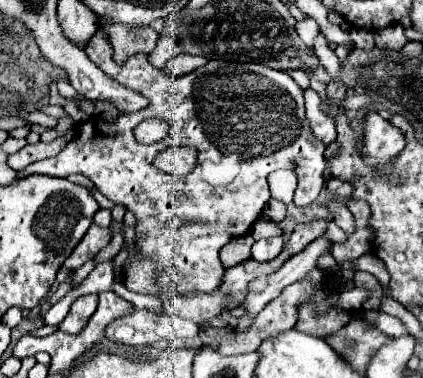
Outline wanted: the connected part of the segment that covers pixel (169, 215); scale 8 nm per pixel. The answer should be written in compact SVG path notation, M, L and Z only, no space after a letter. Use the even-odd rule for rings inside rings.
M100 26L92 40L86 46L86 54L90 60L106 72L110 78L114 78L118 84L136 90L138 94L148 98L148 106L138 112L120 112L114 120L104 120L100 116L92 116L90 120L82 122L78 128L78 136L74 136L64 150L46 160L32 162L28 168L18 172L18 178L24 178L28 174L46 174L56 178L66 178L68 174L84 174L88 176L96 188L110 198L116 204L126 206L136 216L136 242L134 242L134 260L150 258L160 262L162 274L158 276L158 288L170 288L170 294L186 296L190 292L214 292L220 286L220 280L224 276L224 268L220 264L218 252L224 244L228 244L236 236L244 236L250 232L252 224L260 218L266 202L270 200L268 192L268 174L274 168L292 168L298 176L298 188L294 194L296 206L308 206L312 204L324 186L324 142L318 140L312 130L310 122L304 114L304 90L286 74L274 68L268 68L264 64L254 62L226 62L226 60L210 60L206 66L196 68L190 74L184 74L180 78L168 78L164 70L152 66L148 62L148 54L134 54L128 56L124 64L118 64L114 60L114 48L110 42L110 34ZM146 116L162 116L170 122L168 134L156 142L156 144L138 144L134 140L134 126L144 120ZM166 146L194 146L198 150L198 164L212 162L222 164L224 172L222 178L216 178L214 184L200 178L200 168L186 178L174 178L172 174L158 172L152 166L154 156L166 148ZM180 218L184 224L178 228L178 236L162 236L162 230L168 220Z

